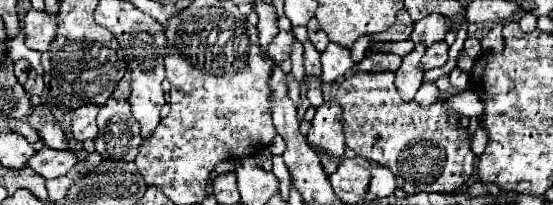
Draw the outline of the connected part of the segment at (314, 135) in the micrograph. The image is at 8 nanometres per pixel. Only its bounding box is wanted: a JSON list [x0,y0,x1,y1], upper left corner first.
[306,104,344,158]

